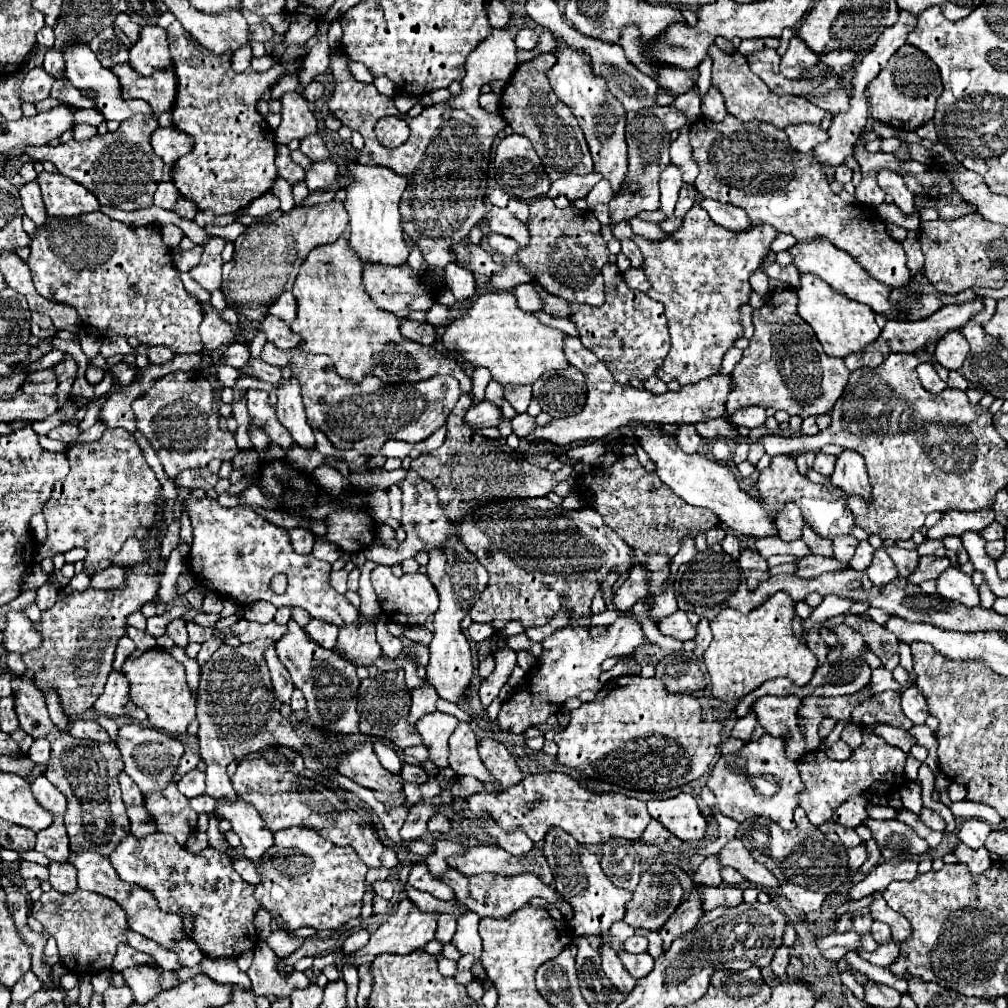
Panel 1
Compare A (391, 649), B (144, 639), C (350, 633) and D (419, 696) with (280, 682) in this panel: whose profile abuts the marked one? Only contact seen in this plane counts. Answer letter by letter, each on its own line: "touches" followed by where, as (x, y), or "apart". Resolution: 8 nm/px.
A: apart
B: apart
C: apart
D: apart

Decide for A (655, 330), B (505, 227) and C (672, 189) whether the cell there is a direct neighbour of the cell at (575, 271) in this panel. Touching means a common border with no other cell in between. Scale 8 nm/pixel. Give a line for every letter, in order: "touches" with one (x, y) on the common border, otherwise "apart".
A: touches (577, 302)
B: touches (528, 236)
C: apart

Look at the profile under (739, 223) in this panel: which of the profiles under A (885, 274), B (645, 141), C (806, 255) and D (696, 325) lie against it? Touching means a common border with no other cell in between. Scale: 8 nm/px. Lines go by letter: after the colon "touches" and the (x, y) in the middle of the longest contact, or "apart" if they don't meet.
A: touches (730, 203)
B: apart
C: apart
D: touches (720, 223)

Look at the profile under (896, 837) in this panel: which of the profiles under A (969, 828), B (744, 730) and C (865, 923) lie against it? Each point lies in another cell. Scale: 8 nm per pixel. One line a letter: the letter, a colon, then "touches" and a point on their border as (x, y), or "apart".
A: apart
B: apart
C: apart

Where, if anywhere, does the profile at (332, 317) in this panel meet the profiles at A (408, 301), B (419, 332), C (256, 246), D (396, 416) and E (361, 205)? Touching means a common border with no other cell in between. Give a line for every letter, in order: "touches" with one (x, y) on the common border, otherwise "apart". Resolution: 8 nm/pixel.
A: touches (370, 297)
B: touches (409, 339)
C: touches (306, 257)
D: touches (377, 377)
E: touches (355, 251)

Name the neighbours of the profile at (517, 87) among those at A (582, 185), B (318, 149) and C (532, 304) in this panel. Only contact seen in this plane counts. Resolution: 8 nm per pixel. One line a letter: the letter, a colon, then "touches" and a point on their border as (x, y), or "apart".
A: touches (572, 174)
B: apart
C: apart

